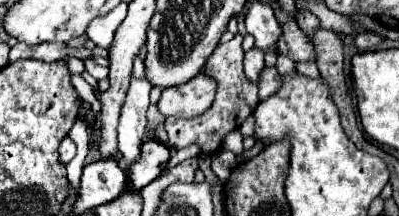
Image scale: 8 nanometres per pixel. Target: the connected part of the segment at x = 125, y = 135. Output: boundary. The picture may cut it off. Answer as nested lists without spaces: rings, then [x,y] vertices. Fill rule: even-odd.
[[[131,77],[131,87],[127,91],[125,105],[121,109],[119,121],[119,151],[127,163],[127,169],[133,167],[135,159],[141,155],[141,145],[147,125],[147,107],[149,107],[149,89],[147,79]]]

